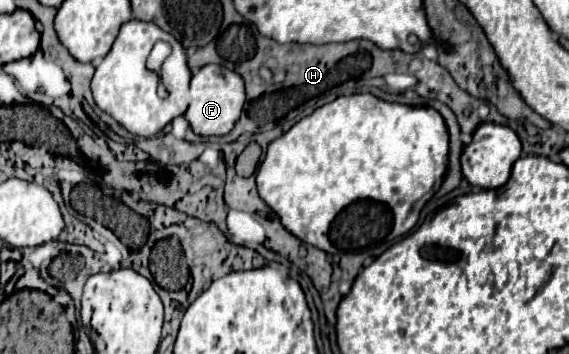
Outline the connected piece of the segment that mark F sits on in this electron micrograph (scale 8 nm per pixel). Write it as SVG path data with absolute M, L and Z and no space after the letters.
M205 65L191 79L191 105L185 113L197 135L227 135L245 105L245 87L241 75L219 65Z

